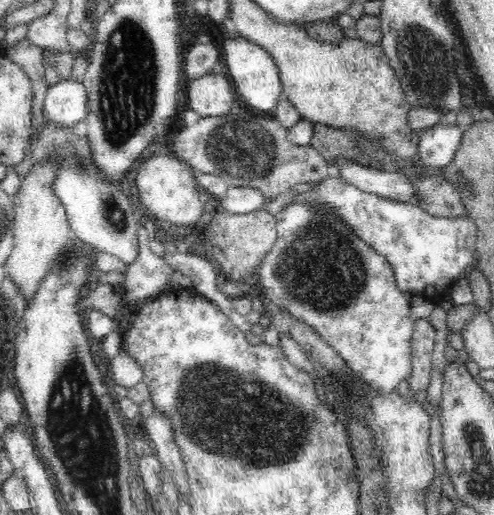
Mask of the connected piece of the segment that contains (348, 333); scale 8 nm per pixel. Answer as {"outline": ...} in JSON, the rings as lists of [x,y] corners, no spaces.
{"outline":[[[308,201],[287,205],[275,215],[277,239],[273,249],[261,260],[257,278],[272,303],[311,326],[365,383],[379,392],[390,392],[411,373],[412,307],[397,287],[388,256],[376,252],[372,245],[357,237],[339,215],[336,209]]]}

